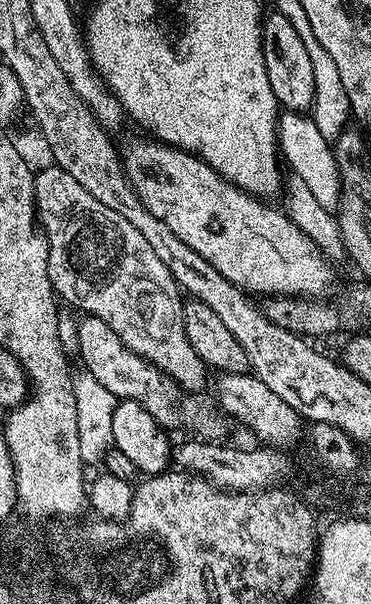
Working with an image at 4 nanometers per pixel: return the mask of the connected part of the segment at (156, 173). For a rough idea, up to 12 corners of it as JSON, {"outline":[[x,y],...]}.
{"outline":[[158,141],[121,150],[141,204],[244,292],[321,296],[282,209]]}

